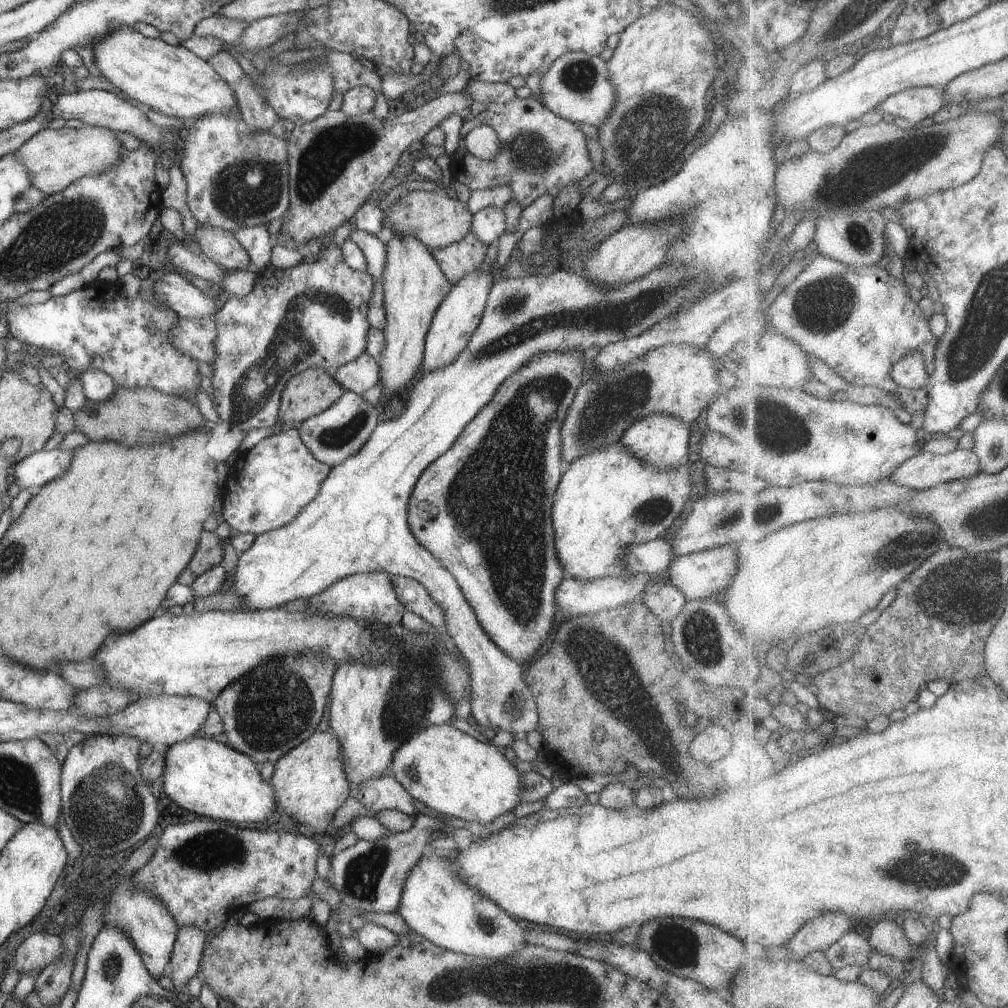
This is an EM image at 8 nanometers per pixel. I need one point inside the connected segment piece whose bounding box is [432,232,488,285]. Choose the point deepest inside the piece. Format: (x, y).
(456, 260)

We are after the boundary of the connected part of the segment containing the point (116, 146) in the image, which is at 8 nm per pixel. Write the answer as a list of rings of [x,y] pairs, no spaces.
[[[84,124],[78,130],[65,127],[52,130],[46,126],[14,153],[17,160],[28,168],[32,185],[44,195],[51,196],[91,173],[106,173],[114,169],[122,161],[124,148],[114,131]]]

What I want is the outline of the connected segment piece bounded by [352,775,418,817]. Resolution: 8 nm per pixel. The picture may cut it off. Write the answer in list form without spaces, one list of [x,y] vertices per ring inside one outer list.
[[[393,776],[367,779],[352,792],[352,797],[374,813],[383,809],[396,809],[408,816],[417,816],[414,798]]]

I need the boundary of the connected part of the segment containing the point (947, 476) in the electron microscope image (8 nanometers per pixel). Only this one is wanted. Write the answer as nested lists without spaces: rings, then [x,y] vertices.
[[[957,448],[948,455],[922,453],[908,460],[890,480],[922,491],[943,483],[968,479],[983,473],[976,450]]]

